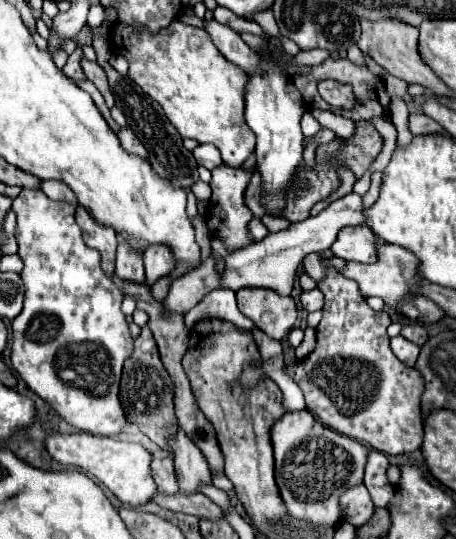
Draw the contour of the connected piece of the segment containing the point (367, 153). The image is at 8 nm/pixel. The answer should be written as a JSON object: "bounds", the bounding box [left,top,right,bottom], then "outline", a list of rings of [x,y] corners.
{"bounds":[343,120,383,178],"outline":[[[359,120],[355,122],[355,134],[343,142],[343,164],[347,164],[355,178],[361,178],[381,152],[381,146],[383,138],[373,128],[373,124]]]}

